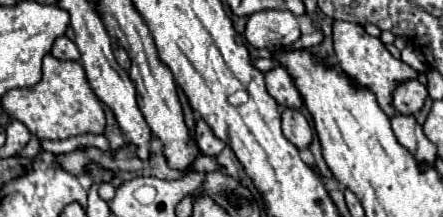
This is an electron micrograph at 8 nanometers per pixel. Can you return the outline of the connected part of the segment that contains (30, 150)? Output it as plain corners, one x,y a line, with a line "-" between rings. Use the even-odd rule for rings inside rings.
32,136
31,141
29,141
29,143
19,151
16,156
34,158
41,150
39,139
36,136

